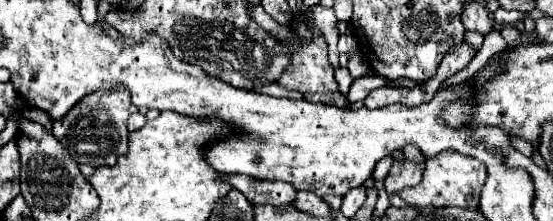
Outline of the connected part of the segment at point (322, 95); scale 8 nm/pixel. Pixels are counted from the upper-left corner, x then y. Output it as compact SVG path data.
M319 37L313 41L301 41L301 47L293 47L289 43L285 43L285 45L291 53L291 67L279 77L279 85L305 93L305 99L311 103L329 103L329 105L345 107L347 99L339 93L337 81L333 77L333 69L327 61L327 41Z

